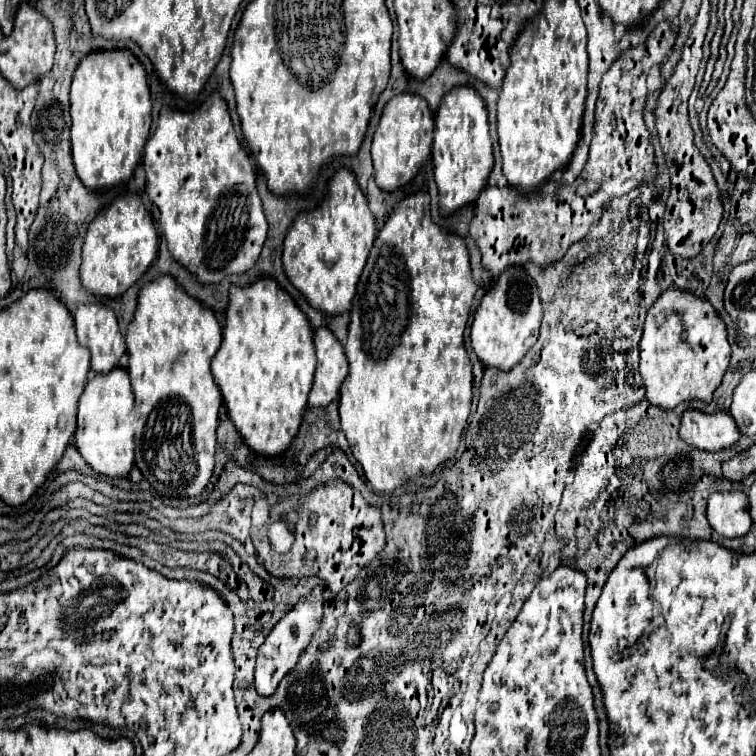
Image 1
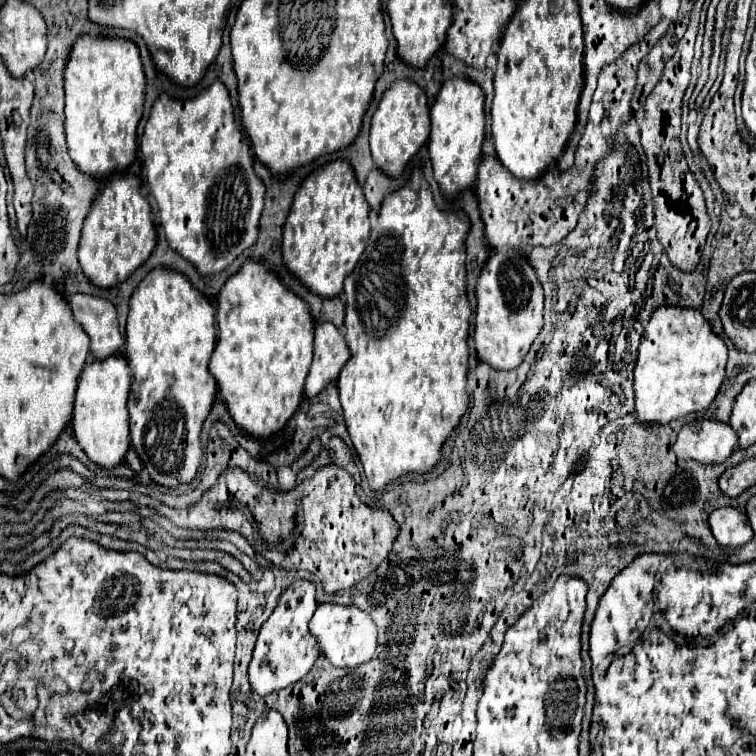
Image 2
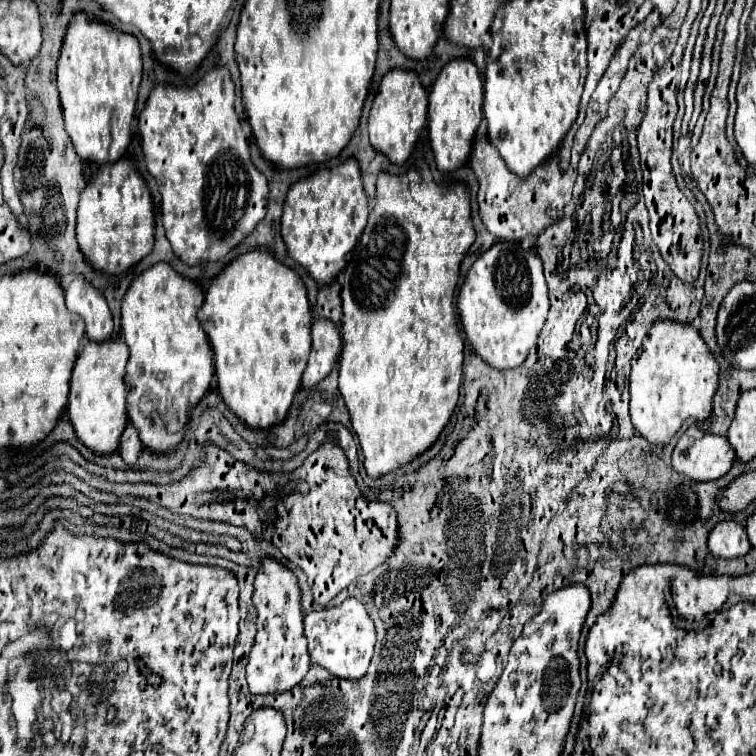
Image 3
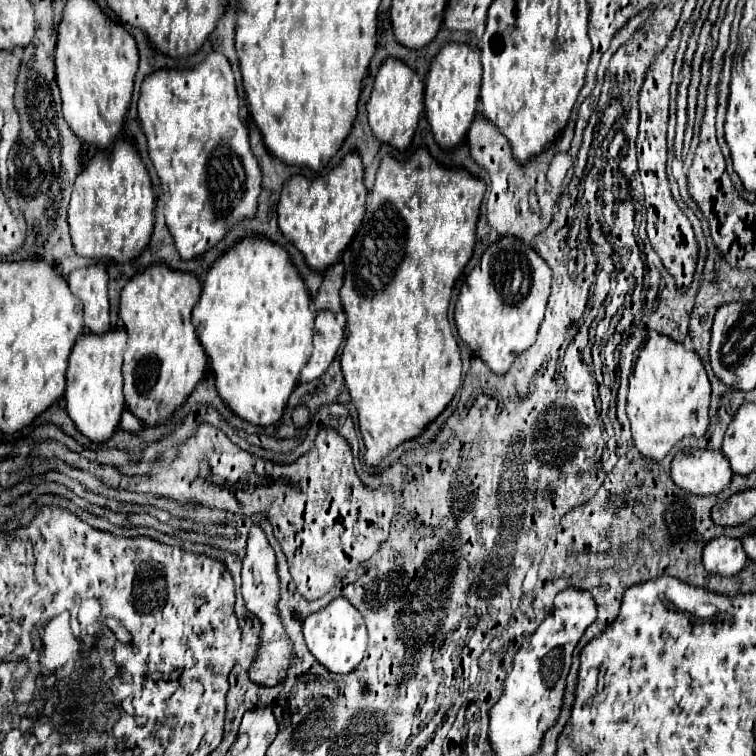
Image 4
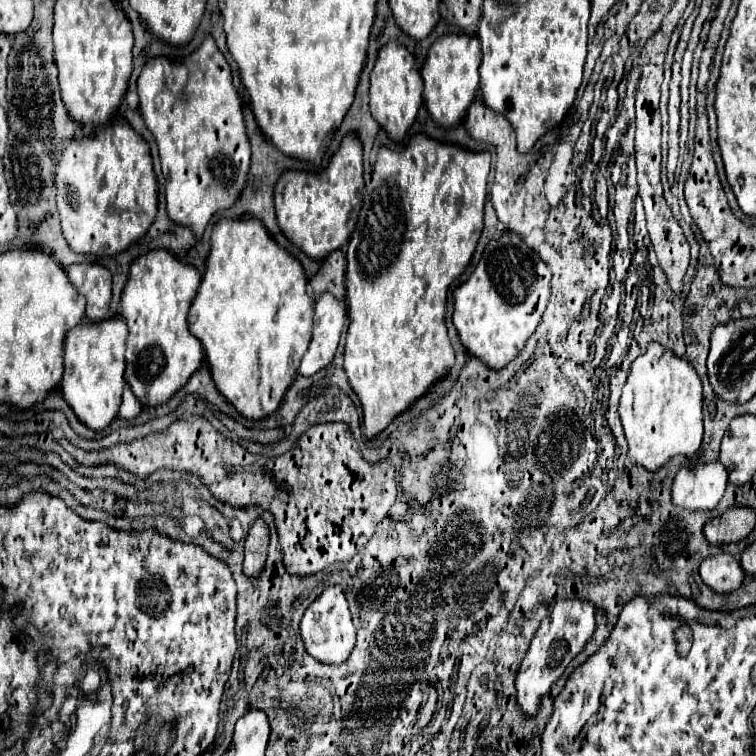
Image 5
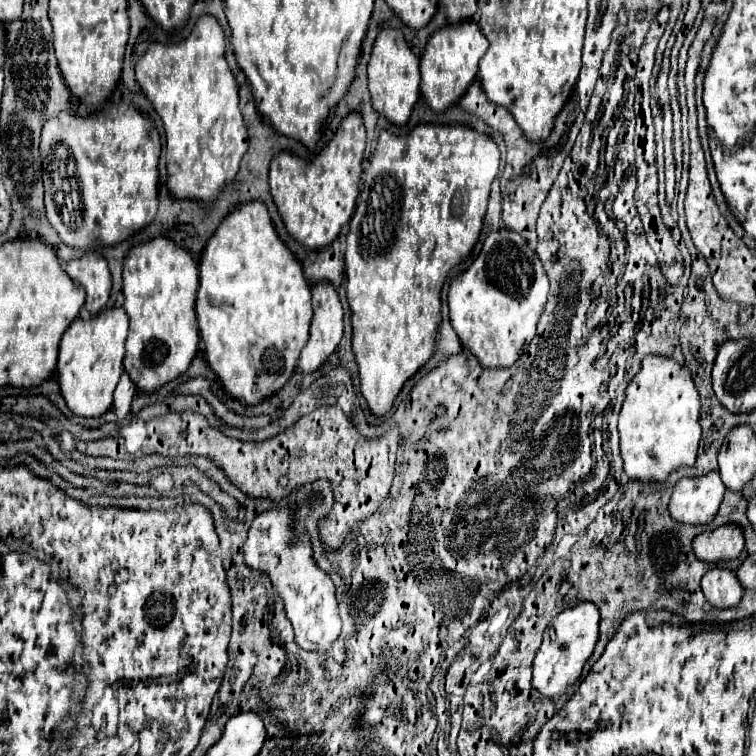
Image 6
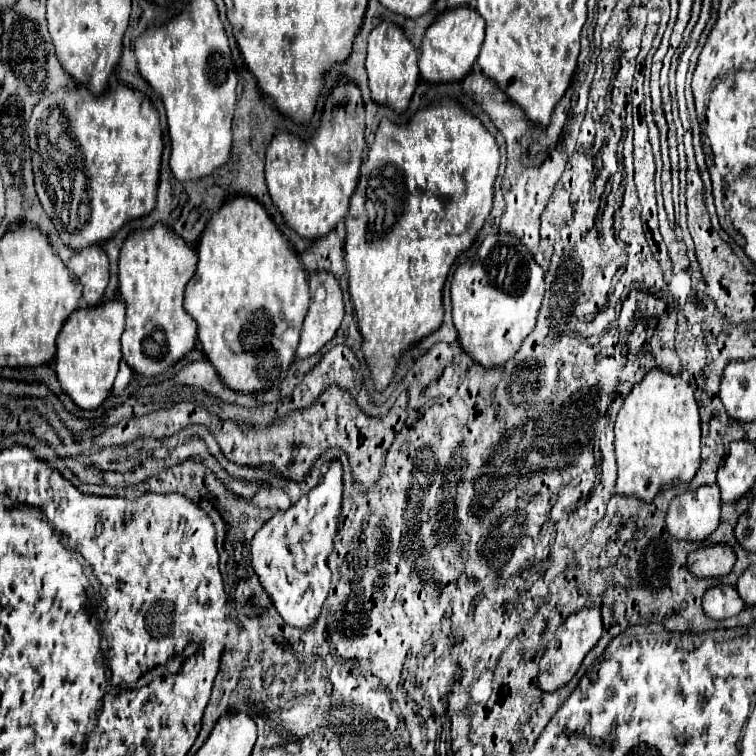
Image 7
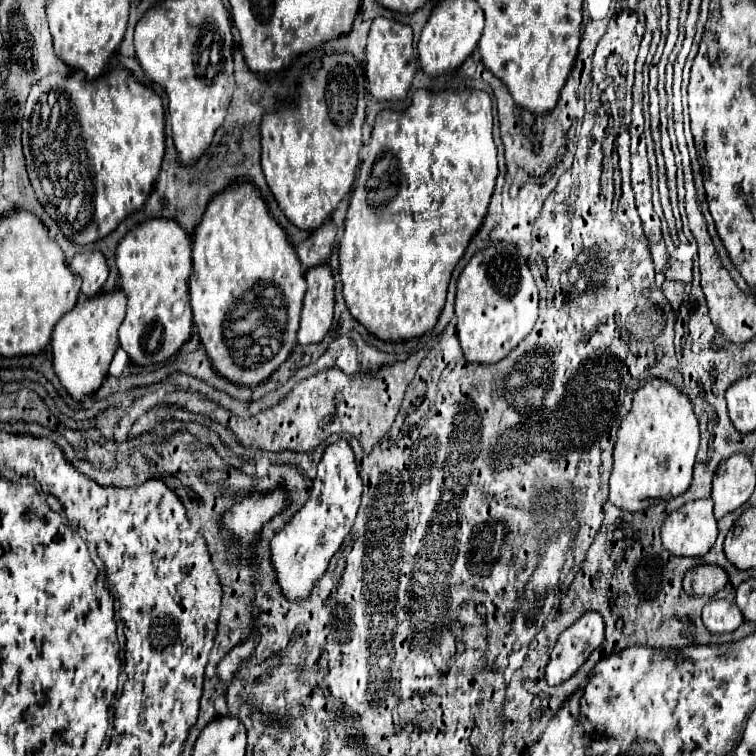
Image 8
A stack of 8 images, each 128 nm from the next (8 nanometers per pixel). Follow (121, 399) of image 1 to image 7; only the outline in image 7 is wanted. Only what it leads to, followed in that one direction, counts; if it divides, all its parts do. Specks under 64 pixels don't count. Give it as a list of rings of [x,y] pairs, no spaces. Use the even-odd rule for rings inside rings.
[[[110,300],[98,308],[80,308],[62,326],[56,346],[56,376],[62,390],[82,410],[96,410],[112,392],[112,384],[122,360],[120,336],[124,332],[126,306],[120,300]]]

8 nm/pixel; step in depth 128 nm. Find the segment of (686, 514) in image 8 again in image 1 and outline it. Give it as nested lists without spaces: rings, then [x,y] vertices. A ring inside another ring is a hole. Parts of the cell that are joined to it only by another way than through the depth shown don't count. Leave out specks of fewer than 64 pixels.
[[[690,408],[682,416],[680,436],[700,450],[720,452],[738,442],[740,430],[728,412],[706,414]]]

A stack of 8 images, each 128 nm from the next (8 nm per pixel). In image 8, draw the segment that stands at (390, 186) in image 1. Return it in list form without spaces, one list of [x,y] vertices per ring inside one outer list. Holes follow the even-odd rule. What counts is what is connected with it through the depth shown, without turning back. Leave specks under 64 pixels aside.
[[[374,18],[370,32],[368,32],[368,44],[366,44],[366,76],[368,76],[368,92],[376,100],[404,100],[412,78],[416,74],[416,62],[414,60],[414,46],[412,46],[412,28],[406,24],[400,24],[396,20],[388,18]]]

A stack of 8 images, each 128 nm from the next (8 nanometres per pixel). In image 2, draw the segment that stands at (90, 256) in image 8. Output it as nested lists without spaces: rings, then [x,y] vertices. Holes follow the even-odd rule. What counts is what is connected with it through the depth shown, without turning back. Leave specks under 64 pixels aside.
[[[74,294],[70,298],[70,308],[90,336],[90,354],[94,360],[104,360],[122,348],[124,338],[118,330],[116,308],[112,302],[88,294]]]

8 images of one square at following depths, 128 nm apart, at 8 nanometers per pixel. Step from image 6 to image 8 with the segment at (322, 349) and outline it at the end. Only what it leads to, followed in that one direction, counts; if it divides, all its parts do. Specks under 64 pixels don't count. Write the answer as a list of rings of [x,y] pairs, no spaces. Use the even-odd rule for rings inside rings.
[[[320,264],[306,272],[308,290],[304,296],[302,320],[298,328],[298,344],[308,346],[320,342],[334,320],[334,278],[328,264]]]

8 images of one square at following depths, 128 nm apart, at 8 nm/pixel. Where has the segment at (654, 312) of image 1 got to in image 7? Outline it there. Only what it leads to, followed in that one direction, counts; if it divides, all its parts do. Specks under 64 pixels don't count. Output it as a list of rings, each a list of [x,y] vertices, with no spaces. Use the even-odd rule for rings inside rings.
[[[650,368],[648,374],[632,386],[626,396],[618,416],[616,416],[616,462],[618,462],[618,480],[616,492],[624,496],[636,496],[644,502],[652,502],[654,496],[668,484],[684,480],[690,482],[700,466],[700,416],[694,390],[682,376],[664,372],[662,368]]]

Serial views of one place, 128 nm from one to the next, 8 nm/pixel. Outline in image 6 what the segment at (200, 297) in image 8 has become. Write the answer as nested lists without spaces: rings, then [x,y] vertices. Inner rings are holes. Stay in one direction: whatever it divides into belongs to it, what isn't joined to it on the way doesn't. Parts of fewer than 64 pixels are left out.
[[[248,202],[240,208],[236,208],[234,212],[230,212],[222,222],[220,226],[216,228],[214,236],[208,240],[206,248],[204,248],[204,254],[202,254],[202,260],[200,260],[200,286],[198,286],[198,294],[196,294],[196,304],[194,304],[194,310],[196,310],[196,320],[198,320],[198,330],[200,330],[200,338],[204,342],[204,354],[206,354],[206,362],[208,366],[212,368],[212,372],[216,374],[216,380],[218,384],[232,396],[236,398],[238,402],[242,404],[248,404],[248,406],[254,406],[266,398],[270,398],[274,392],[278,392],[286,382],[288,378],[294,374],[296,370],[296,364],[298,364],[298,356],[302,352],[302,348],[306,346],[308,342],[308,330],[310,330],[310,322],[312,322],[312,306],[310,306],[310,286],[304,278],[304,272],[302,272],[302,266],[300,262],[296,260],[296,256],[282,244],[282,240],[278,238],[276,230],[272,228],[272,222],[270,222],[270,216],[264,208],[262,202]]]

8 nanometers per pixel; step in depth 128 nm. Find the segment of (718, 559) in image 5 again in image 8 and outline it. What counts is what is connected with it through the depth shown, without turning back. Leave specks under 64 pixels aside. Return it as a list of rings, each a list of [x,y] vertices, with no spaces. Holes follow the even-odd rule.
[[[710,600],[702,610],[702,620],[710,632],[734,632],[744,622],[744,616],[736,602]]]

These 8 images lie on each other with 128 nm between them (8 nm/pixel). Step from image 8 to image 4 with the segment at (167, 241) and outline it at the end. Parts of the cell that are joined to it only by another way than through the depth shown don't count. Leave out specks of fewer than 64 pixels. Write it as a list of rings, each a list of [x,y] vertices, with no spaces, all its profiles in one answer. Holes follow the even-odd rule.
[[[152,264],[144,272],[136,274],[122,290],[120,318],[128,334],[128,346],[124,354],[124,396],[128,410],[142,420],[144,426],[164,424],[174,410],[178,410],[194,392],[198,382],[206,376],[208,356],[192,326],[192,308],[198,302],[202,286],[194,274],[172,270],[168,264]]]

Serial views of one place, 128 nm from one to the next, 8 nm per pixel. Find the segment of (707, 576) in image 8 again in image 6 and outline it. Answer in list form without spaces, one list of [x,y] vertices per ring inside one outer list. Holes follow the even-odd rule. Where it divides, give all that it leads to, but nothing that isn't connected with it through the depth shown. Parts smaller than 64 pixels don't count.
[[[724,524],[712,532],[702,532],[696,536],[692,548],[696,556],[706,562],[732,560],[744,548],[744,534],[738,524]]]

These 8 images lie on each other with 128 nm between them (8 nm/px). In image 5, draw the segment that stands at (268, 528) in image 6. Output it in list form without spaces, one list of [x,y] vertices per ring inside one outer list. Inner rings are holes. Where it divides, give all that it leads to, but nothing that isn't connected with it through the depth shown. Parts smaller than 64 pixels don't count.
[[[258,518],[248,536],[246,536],[246,544],[244,544],[244,574],[248,578],[258,578],[262,568],[264,568],[264,560],[268,554],[268,526],[262,518]],[[340,586],[326,588],[304,612],[300,622],[300,634],[306,646],[306,652],[314,656],[318,662],[324,664],[342,664],[348,660],[352,648],[356,646],[356,626],[352,624],[352,614],[348,608],[348,602],[344,598],[344,592]]]

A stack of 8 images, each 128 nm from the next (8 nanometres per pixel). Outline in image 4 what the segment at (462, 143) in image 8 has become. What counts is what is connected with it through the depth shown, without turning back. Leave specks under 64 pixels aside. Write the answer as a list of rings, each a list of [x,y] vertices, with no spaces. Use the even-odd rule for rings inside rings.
[[[418,148],[416,154],[410,160],[406,160],[406,164],[398,162],[398,160],[392,160],[392,156],[382,158],[382,164],[380,164],[378,174],[376,174],[374,190],[368,194],[368,200],[366,200],[364,222],[362,222],[358,234],[354,236],[352,244],[350,244],[352,260],[346,266],[344,286],[340,290],[344,314],[346,314],[346,320],[348,320],[346,346],[342,350],[340,364],[342,364],[342,374],[344,374],[344,380],[346,380],[346,388],[350,392],[352,404],[356,406],[356,412],[358,412],[358,428],[360,428],[360,434],[362,434],[362,440],[364,440],[364,448],[366,448],[364,460],[366,460],[368,466],[378,466],[396,446],[418,438],[426,430],[426,426],[446,410],[446,406],[452,402],[454,394],[458,392],[458,388],[462,384],[460,348],[458,348],[458,342],[456,342],[456,338],[452,334],[452,326],[448,322],[448,304],[450,304],[454,282],[462,274],[462,270],[464,270],[464,266],[470,260],[472,250],[474,250],[476,220],[478,220],[478,210],[480,210],[484,190],[486,190],[486,184],[482,180],[472,178],[466,170],[446,170],[440,164],[436,164],[426,148]]]

